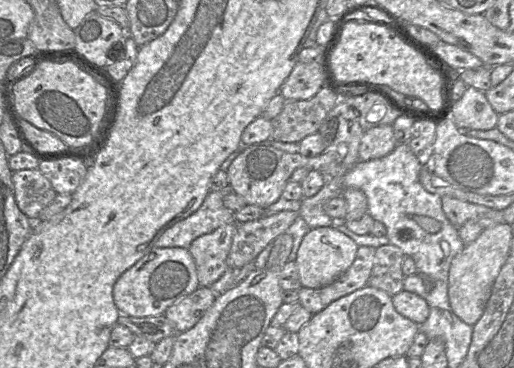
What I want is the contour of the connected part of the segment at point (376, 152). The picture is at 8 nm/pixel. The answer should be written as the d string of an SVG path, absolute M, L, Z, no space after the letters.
M381 125L364 131L360 146L359 160L367 161L382 158L397 146L393 126Z

